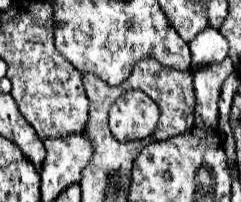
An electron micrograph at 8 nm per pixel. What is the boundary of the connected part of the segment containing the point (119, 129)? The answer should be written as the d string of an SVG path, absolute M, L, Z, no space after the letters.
M140 89L122 93L110 109L110 131L120 143L152 135L156 123L158 107Z

